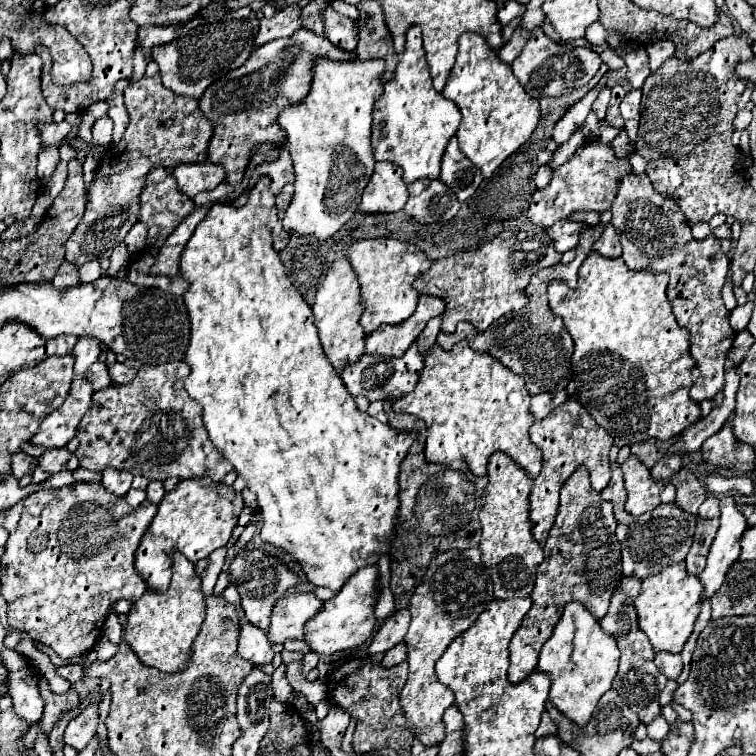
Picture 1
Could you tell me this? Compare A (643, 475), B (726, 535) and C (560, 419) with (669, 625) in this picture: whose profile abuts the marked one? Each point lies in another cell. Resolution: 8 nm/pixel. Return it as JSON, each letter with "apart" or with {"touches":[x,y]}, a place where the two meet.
{"A":"apart","B":{"touches":[702,585]},"C":"apart"}

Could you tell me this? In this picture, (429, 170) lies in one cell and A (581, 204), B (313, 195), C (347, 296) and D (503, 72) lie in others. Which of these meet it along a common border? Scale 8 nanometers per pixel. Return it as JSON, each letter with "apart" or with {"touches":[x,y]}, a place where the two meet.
{"A":"apart","B":{"touches":[371,121]},"C":"apart","D":{"touches":[458,109]}}

